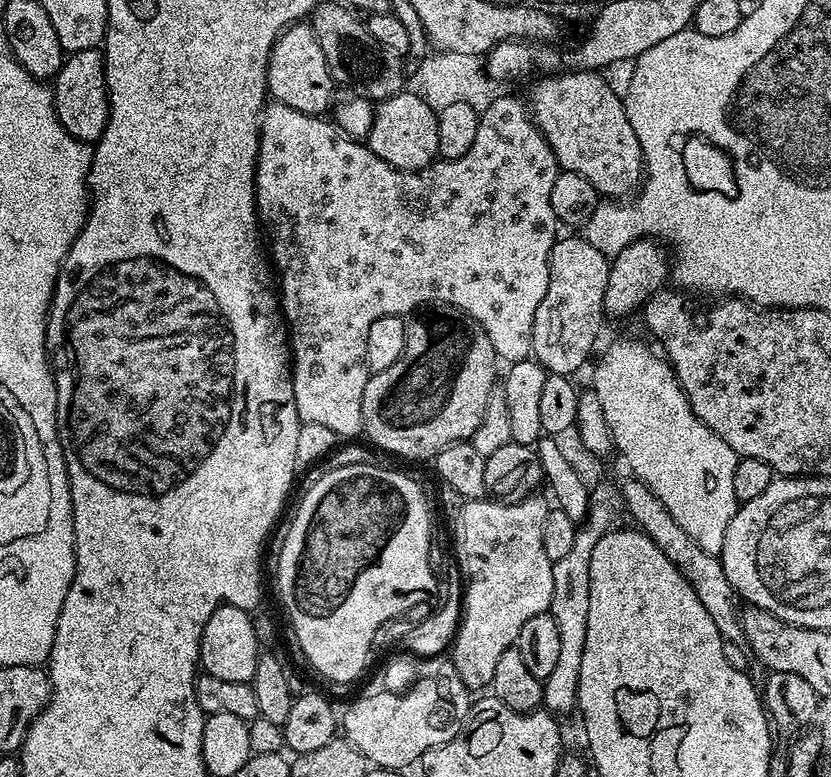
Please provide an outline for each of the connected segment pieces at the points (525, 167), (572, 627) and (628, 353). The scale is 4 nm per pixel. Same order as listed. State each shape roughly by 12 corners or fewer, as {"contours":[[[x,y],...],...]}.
{"contours":[[[512,96],[407,172],[265,103],[256,214],[303,423],[449,304],[532,356],[562,169]],[[593,499],[573,547],[553,561],[549,612],[559,662],[543,681],[543,707],[577,709],[590,610],[590,559],[612,524]],[[614,341],[590,388],[615,451],[702,550],[738,507],[738,457],[676,371]]]}

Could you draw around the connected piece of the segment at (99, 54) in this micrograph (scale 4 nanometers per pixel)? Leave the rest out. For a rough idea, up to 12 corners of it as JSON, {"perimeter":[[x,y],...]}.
{"perimeter":[[100,48],[73,52],[54,77],[52,102],[76,140],[106,130]]}

